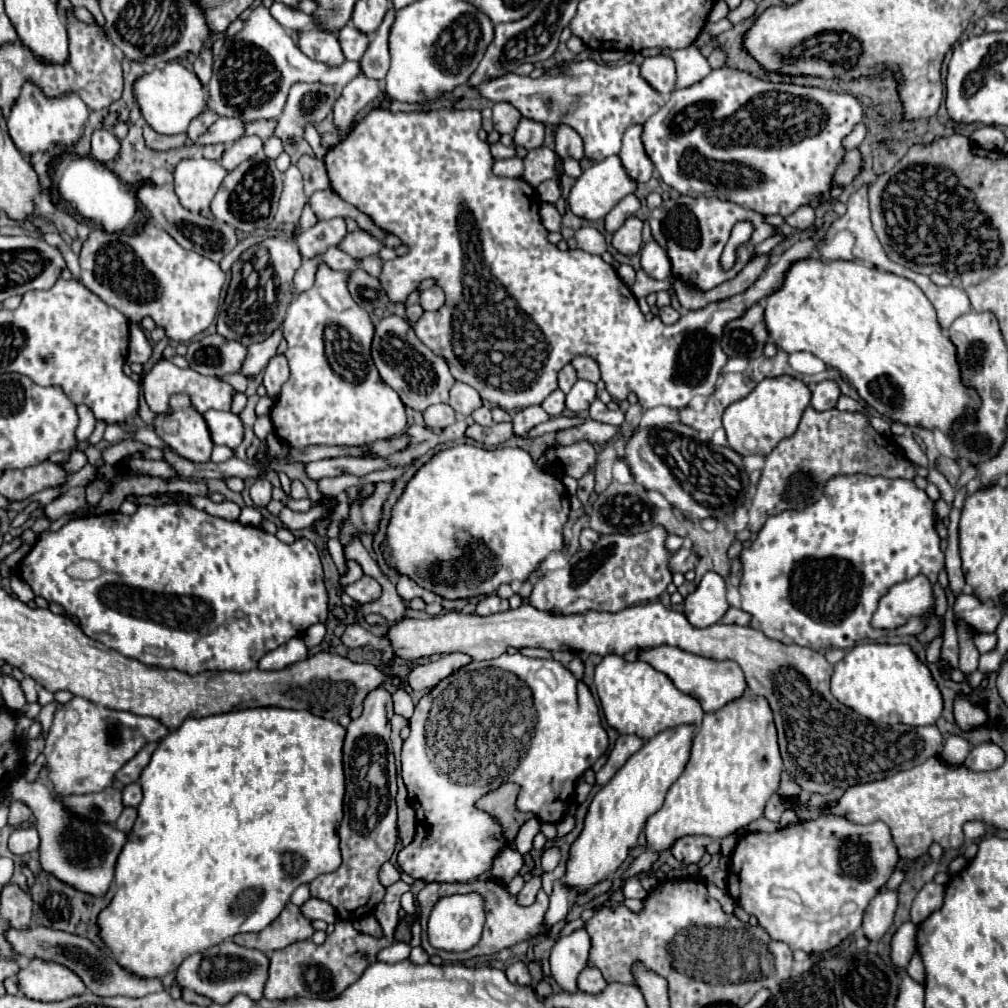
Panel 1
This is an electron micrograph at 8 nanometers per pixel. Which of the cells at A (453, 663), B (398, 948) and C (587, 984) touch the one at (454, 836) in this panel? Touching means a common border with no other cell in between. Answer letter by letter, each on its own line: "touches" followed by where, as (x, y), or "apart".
A: touches (450, 674)
B: apart
C: apart

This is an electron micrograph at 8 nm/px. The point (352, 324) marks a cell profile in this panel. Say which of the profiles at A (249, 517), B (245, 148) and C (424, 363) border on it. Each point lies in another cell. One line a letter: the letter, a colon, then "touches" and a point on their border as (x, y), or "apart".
A: apart
B: apart
C: touches (379, 373)

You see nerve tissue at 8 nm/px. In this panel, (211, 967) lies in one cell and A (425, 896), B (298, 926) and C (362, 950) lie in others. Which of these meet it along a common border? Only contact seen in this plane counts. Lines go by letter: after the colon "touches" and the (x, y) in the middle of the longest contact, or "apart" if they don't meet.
A: apart
B: touches (248, 947)
C: touches (268, 975)

